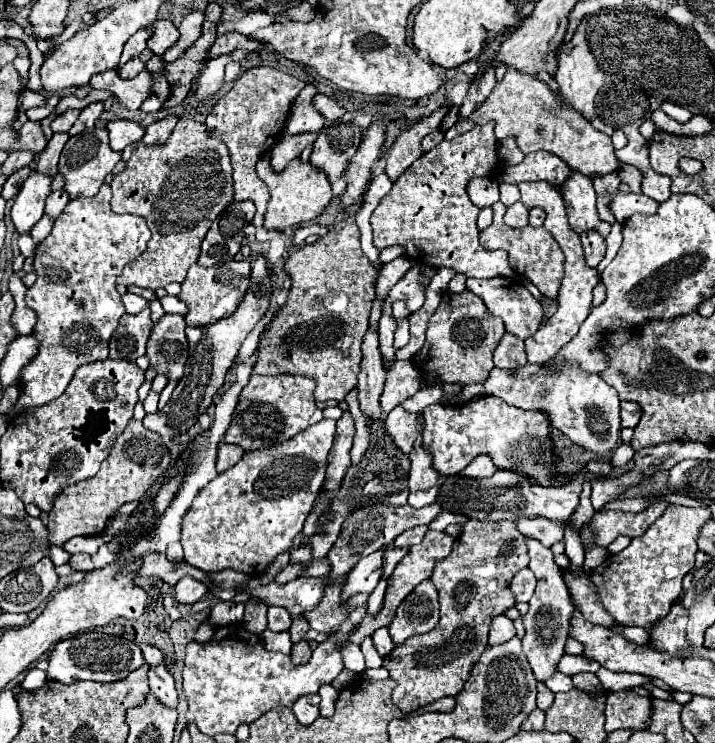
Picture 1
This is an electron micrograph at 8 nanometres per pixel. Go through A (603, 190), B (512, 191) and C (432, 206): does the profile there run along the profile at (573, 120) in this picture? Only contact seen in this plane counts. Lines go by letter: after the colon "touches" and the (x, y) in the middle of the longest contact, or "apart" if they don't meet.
A: touches (605, 174)
B: apart
C: touches (492, 128)

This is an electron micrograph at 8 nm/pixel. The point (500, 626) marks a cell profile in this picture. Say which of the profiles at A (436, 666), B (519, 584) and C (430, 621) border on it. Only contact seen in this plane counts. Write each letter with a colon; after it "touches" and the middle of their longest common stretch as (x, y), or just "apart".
A: touches (489, 626)
B: apart
C: apart

